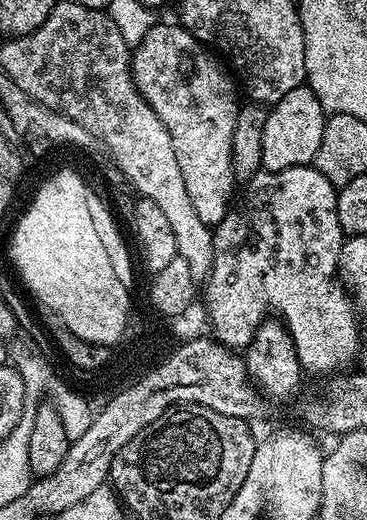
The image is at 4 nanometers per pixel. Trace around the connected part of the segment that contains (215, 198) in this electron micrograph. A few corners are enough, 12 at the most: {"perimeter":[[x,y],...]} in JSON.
{"perimeter":[[177,22],[132,49],[199,218],[234,199],[234,77]]}

